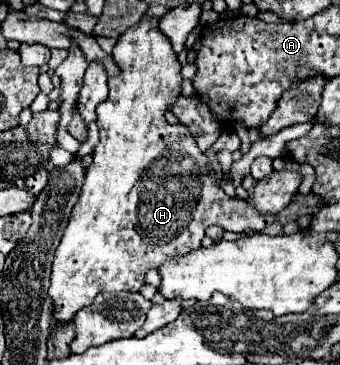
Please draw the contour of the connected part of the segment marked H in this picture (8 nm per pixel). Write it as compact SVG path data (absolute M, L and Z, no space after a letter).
M141 18L141 22L133 28L129 28L121 38L119 42L115 44L113 48L113 60L117 62L117 66L121 68L121 74L119 76L113 76L109 78L109 98L105 102L101 102L97 106L97 126L99 126L99 134L101 134L101 140L99 144L95 146L93 150L93 162L91 166L87 168L87 174L85 174L85 182L83 182L83 188L81 188L81 194L79 194L79 200L77 204L73 206L73 212L71 212L71 218L69 218L69 224L63 232L63 238L61 238L61 244L55 252L55 260L53 260L53 272L51 272L51 286L49 286L49 296L53 298L53 304L55 304L55 320L57 322L69 322L75 312L83 306L87 306L89 302L93 302L93 298L99 294L99 292L105 292L105 290L113 290L113 292L119 292L119 290L127 290L127 292L137 292L143 284L143 276L149 268L157 268L161 266L163 262L171 260L175 254L177 256L185 256L197 248L201 248L201 240L205 236L205 228L211 226L211 224L219 224L223 226L225 230L231 230L231 232L249 232L249 230L263 230L265 226L273 224L275 222L275 214L261 214L255 210L253 204L245 202L245 200L239 200L237 196L235 198L229 198L221 186L215 184L215 178L209 178L205 176L205 166L211 164L207 160L205 154L201 154L201 150L197 148L195 144L195 138L191 136L191 132L187 130L187 126L183 124L167 124L163 114L167 112L169 104L175 100L175 96L181 92L181 64L177 60L177 54L171 50L171 42L159 32L157 28L157 18Z

